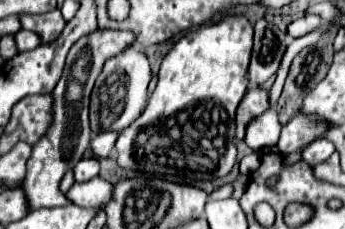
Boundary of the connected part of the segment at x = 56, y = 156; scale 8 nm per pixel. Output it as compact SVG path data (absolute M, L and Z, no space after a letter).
M95 29L93 35L85 35L83 39L77 39L67 55L63 75L53 89L55 101L53 101L53 125L49 133L33 147L33 153L27 161L27 175L21 185L29 211L43 209L43 207L63 207L69 205L67 197L61 193L59 183L63 175L79 163L85 149L89 147L89 95L93 89L93 83L97 75L103 69L103 63L123 51L125 47L135 43L135 35L131 31L103 31Z

